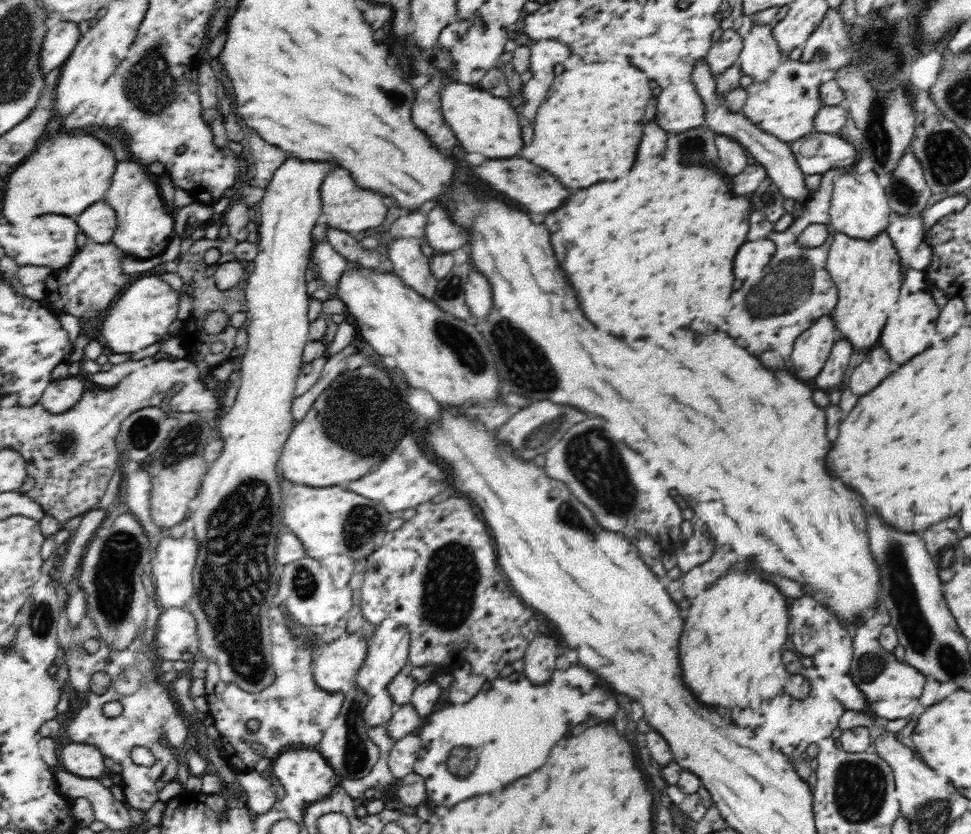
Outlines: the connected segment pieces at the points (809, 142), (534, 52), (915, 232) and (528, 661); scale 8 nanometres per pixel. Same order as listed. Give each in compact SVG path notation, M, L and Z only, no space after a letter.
M813 131L792 142L790 151L804 174L822 174L830 168L848 166L860 161L858 150L838 135Z
M544 39L531 45L528 70L533 75L552 68L570 56L570 49L556 40Z
M892 214L887 233L890 235L898 257L900 257L900 275L906 274L911 266L914 251L926 240L926 230L920 216Z
M536 635L525 652L522 674L534 684L548 682L556 670L556 649L556 640L550 636Z

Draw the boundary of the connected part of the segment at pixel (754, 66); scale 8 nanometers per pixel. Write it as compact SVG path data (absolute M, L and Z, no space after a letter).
M772 24L754 25L743 32L743 49L736 64L754 84L764 82L776 69L783 58L776 46L776 39L772 37Z

